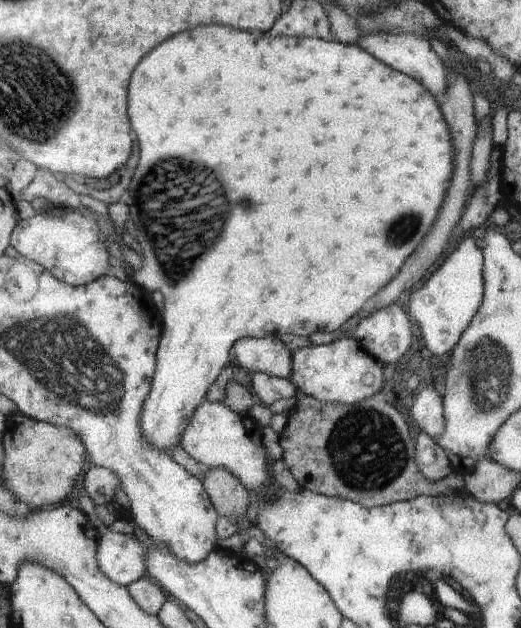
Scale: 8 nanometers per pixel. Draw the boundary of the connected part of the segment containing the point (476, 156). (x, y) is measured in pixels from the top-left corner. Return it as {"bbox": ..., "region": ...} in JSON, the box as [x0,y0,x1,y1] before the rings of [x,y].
{"bbox":[470,119,493,190],"region":[[[476,119],[477,136],[473,143],[470,169],[472,172],[472,190],[484,180],[489,170],[490,154],[493,150],[491,119]]]}

